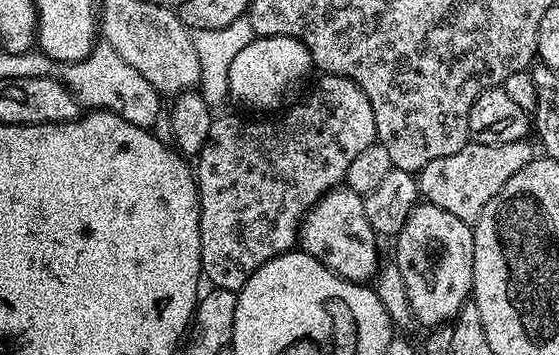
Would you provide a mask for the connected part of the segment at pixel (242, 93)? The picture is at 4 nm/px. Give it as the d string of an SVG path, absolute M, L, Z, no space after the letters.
M255 36L243 50L238 51L229 65L230 99L236 100L243 108L256 108L259 112L271 112L279 107L282 109L310 72L313 72L311 55L297 38Z

